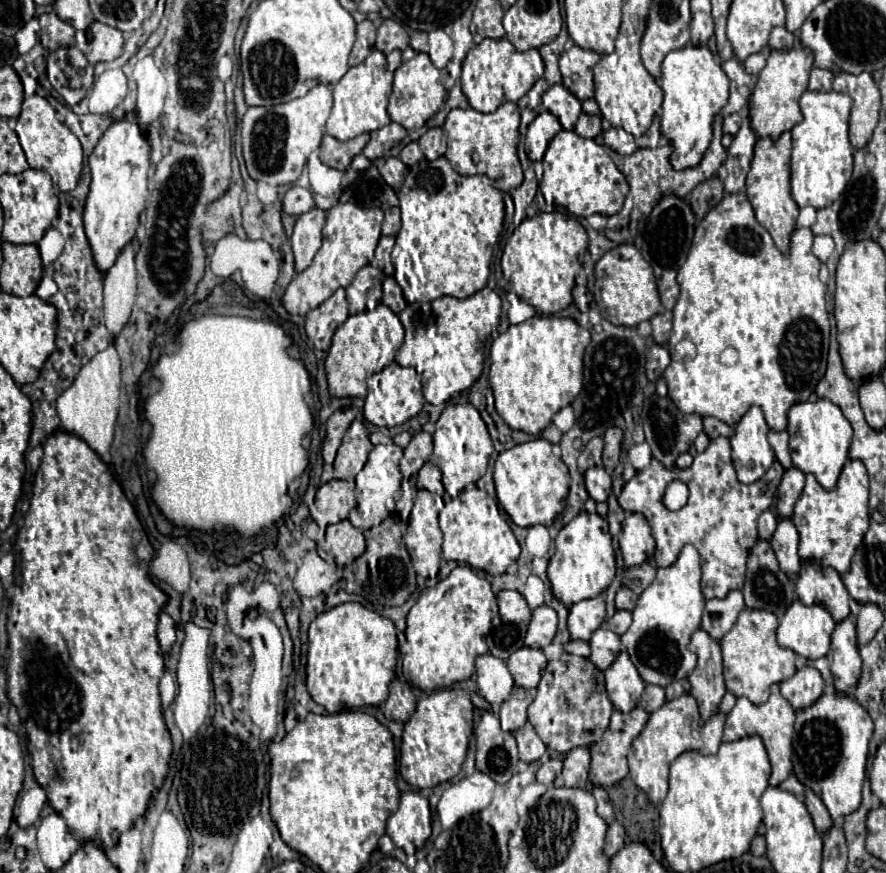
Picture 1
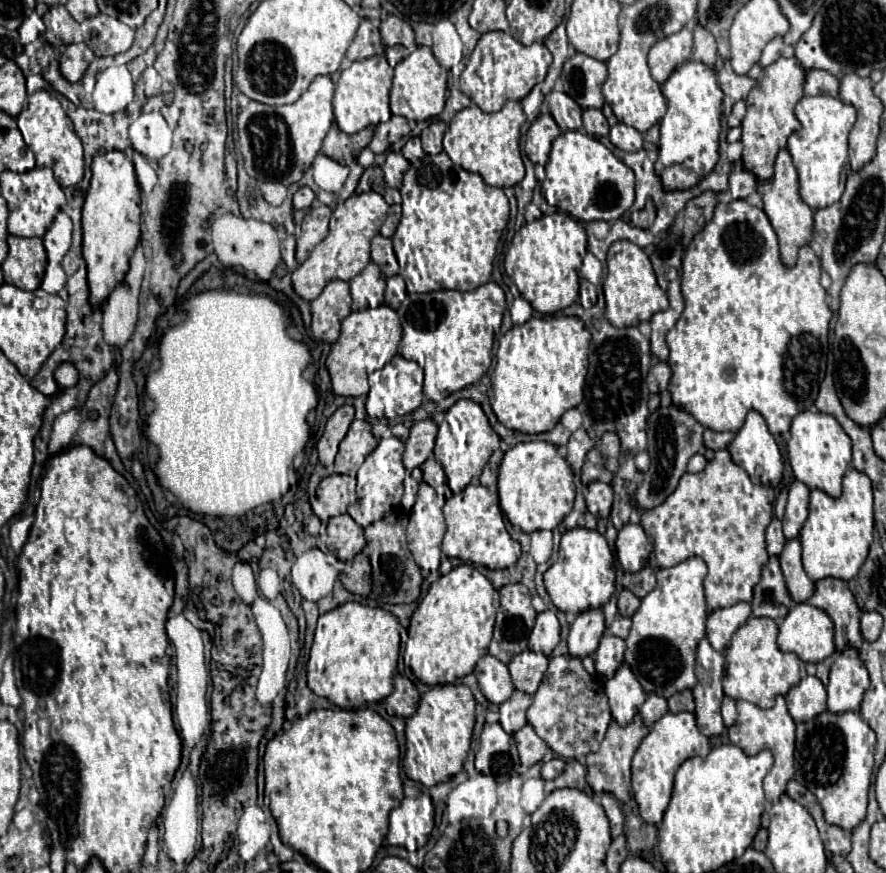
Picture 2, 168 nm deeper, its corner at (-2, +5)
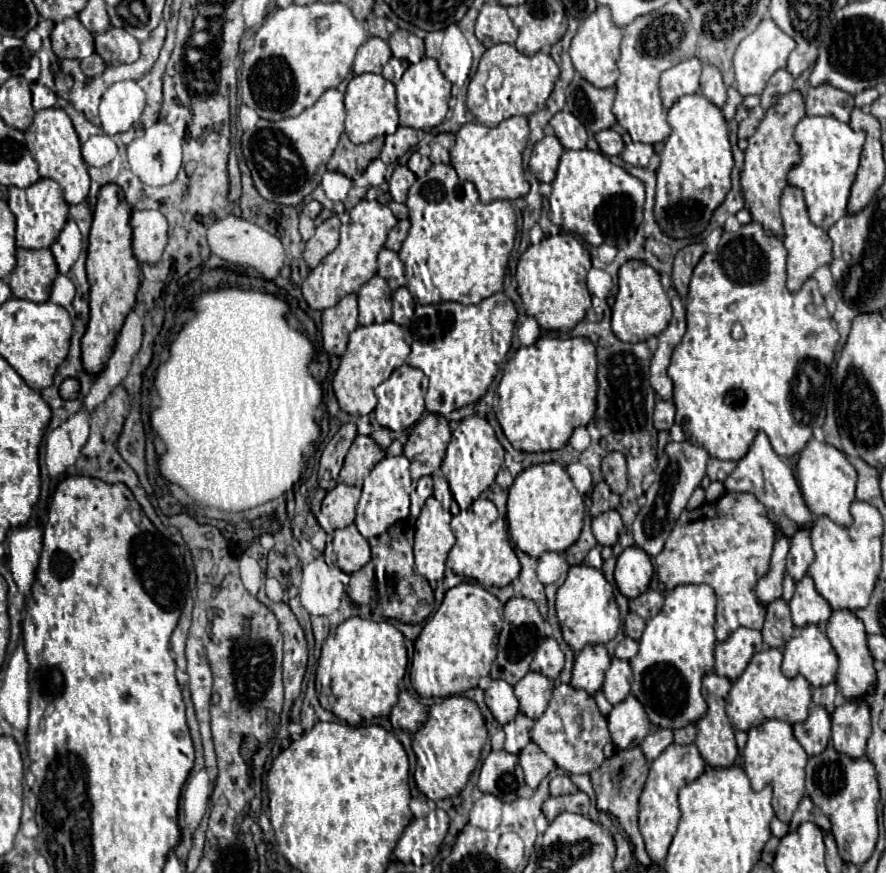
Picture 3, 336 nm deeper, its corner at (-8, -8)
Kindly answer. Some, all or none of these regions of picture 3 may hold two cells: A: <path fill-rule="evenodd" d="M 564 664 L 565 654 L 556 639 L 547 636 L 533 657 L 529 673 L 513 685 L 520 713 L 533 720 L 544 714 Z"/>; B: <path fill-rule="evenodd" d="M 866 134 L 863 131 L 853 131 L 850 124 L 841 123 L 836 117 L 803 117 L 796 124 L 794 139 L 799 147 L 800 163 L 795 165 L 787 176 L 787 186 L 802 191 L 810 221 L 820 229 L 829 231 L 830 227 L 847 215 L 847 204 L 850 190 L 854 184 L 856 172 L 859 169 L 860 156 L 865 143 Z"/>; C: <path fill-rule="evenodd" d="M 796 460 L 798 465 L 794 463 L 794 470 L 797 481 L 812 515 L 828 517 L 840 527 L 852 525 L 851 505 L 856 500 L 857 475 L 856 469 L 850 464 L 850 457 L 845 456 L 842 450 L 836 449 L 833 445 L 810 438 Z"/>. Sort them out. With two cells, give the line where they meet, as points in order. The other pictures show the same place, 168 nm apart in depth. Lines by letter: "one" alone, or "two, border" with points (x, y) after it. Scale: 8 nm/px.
A: two, border (530, 670), (547, 676), (554, 683)
B: one
C: one

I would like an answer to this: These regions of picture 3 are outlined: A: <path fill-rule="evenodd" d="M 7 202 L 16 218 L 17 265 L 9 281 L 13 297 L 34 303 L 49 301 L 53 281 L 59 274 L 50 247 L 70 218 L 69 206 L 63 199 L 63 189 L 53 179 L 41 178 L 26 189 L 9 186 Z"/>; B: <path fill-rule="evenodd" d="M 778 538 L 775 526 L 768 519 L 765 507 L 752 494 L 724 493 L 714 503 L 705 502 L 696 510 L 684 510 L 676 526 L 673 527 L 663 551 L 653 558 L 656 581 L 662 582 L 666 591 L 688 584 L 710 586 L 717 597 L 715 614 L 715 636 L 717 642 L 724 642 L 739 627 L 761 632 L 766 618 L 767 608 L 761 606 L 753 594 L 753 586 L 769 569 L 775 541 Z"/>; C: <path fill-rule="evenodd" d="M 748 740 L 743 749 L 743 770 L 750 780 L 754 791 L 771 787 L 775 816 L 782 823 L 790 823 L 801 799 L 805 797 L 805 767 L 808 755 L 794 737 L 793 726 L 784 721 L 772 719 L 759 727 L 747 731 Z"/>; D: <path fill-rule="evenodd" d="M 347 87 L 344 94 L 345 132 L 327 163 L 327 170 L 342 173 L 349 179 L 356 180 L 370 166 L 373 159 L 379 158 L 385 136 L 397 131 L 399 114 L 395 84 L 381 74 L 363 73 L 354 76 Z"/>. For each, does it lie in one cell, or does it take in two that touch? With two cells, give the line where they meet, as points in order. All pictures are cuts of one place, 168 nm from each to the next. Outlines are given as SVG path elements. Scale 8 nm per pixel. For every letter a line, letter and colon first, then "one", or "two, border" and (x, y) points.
A: two, border (17, 248), (33, 249), (49, 248)
B: one
C: one
D: two, border (344, 134), (356, 143), (367, 142), (380, 134), (384, 136)

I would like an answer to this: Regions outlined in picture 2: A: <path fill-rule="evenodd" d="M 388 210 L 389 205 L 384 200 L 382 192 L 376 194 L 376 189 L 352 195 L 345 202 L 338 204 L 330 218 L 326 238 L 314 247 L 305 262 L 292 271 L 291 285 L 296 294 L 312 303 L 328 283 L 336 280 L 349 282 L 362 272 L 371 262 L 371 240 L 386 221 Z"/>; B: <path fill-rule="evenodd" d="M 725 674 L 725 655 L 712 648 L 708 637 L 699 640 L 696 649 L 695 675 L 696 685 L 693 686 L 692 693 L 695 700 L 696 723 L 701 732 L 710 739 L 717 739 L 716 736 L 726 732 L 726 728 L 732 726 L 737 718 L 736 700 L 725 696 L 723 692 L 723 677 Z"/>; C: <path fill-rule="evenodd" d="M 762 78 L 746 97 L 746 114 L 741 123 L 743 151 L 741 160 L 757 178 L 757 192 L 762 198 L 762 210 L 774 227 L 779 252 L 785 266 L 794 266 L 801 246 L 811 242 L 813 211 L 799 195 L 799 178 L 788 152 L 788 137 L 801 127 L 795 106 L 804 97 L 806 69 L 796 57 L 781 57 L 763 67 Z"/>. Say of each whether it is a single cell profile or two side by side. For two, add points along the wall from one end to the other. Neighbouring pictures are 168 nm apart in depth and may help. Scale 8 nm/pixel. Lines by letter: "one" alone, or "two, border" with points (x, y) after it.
A: one
B: two, border (725, 696), (720, 703), (720, 714), (722, 722), (726, 727)
C: two, border (786, 147), (782, 147), (777, 152), (771, 176), (757, 181)

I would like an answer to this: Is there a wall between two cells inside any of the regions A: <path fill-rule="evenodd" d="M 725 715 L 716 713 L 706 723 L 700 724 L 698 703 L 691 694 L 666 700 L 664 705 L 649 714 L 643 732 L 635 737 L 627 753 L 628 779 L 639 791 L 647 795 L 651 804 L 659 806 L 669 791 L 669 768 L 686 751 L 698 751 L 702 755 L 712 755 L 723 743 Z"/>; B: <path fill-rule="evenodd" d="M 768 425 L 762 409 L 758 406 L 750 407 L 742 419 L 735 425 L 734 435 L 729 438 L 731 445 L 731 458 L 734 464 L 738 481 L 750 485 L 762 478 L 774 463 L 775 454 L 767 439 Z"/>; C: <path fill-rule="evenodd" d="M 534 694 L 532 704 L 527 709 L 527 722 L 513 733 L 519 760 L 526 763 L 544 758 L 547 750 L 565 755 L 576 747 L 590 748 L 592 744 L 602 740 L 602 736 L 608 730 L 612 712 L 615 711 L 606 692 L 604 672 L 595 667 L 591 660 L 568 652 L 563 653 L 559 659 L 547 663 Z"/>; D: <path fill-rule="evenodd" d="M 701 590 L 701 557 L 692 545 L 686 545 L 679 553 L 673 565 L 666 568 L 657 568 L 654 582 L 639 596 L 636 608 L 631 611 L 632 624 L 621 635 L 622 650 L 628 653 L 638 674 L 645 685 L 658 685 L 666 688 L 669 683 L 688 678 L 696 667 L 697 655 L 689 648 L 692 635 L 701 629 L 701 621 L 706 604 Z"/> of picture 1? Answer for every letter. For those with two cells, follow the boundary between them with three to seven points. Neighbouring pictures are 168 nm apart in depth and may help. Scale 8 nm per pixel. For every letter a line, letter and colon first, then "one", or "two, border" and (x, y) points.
A: one
B: one
C: two, border (527, 722), (534, 728), (535, 733), (547, 749)
D: one

